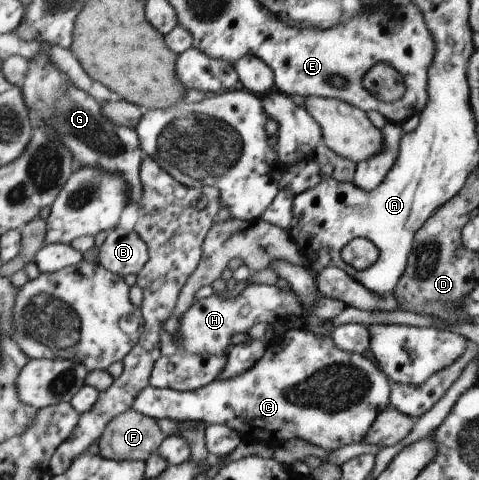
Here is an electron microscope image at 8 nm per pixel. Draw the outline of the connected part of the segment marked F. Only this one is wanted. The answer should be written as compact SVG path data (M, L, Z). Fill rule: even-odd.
M132 409L113 417L104 425L103 435L98 439L98 455L109 460L138 460L145 462L148 457L157 451L158 446L165 438L160 431L156 420Z

